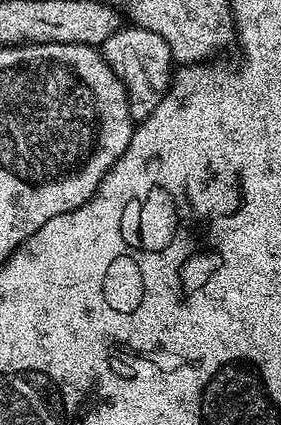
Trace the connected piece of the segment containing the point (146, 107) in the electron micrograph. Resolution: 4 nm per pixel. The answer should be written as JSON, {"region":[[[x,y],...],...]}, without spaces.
{"region":[[[124,25],[100,48],[104,61],[116,73],[119,81],[126,86],[126,97],[130,100],[130,109],[135,116],[145,117],[160,105],[164,93],[170,88],[172,78],[172,60],[168,41],[152,29],[144,29],[133,25]]]}

